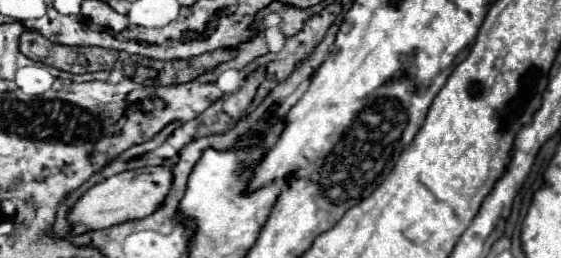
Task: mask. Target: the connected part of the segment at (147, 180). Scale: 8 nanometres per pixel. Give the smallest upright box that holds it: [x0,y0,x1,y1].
[68,166,172,234]

